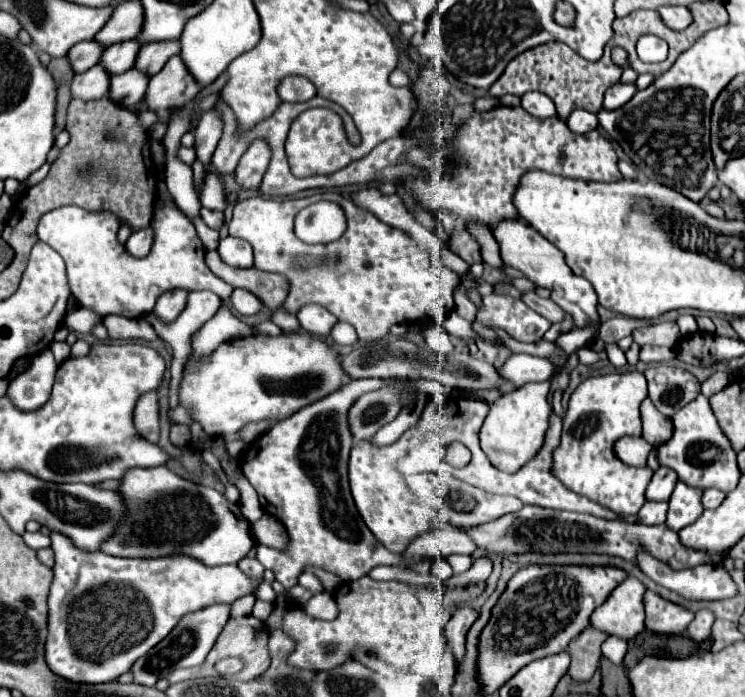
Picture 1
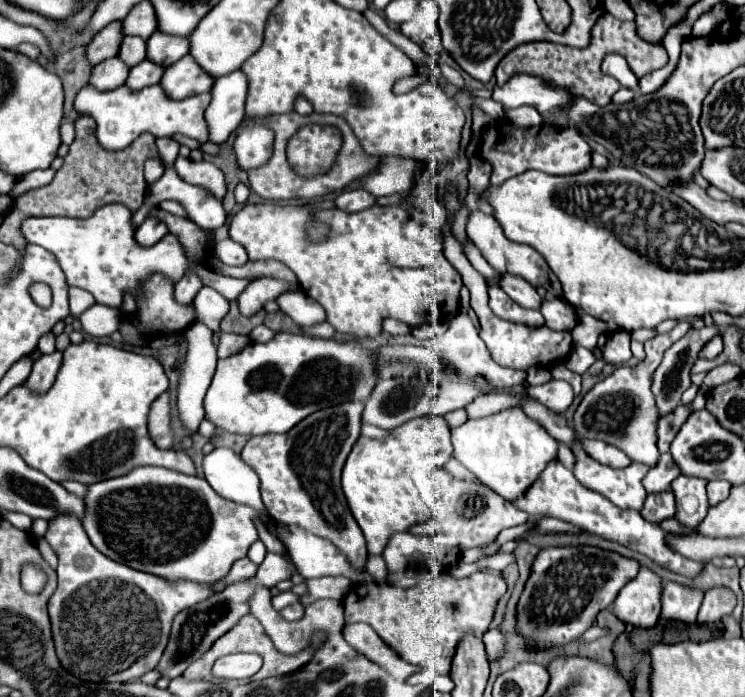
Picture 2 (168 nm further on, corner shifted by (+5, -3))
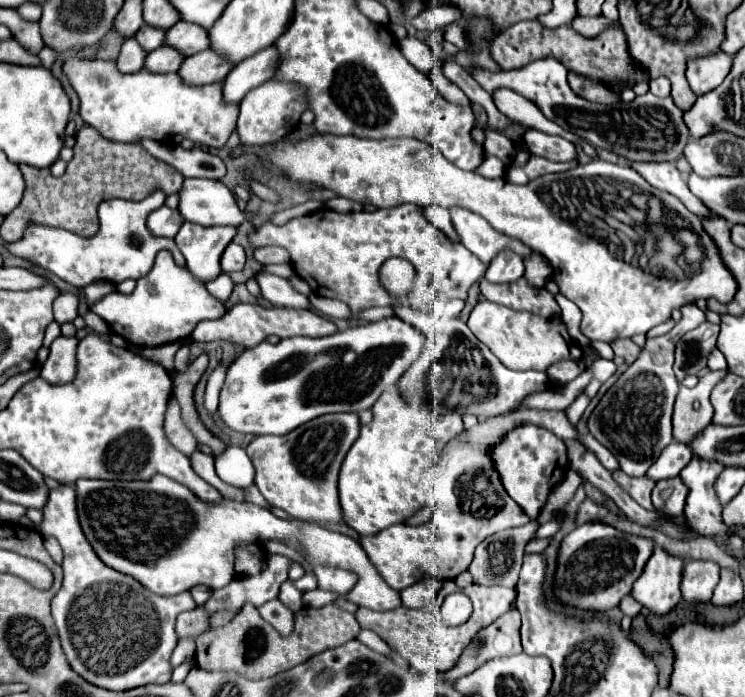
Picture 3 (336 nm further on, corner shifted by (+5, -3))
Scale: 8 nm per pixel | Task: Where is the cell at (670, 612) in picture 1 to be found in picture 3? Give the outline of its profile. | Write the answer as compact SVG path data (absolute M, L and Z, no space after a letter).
M688 562L684 564L680 592L686 602L710 602L712 590L720 580L716 562Z

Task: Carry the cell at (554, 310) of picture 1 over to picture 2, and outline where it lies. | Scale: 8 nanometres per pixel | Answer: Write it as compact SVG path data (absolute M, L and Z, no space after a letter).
M500 274L498 282L496 282L516 304L524 306L524 308L532 308L538 310L542 304L542 298L538 296L536 288L530 282L524 282L524 278L516 278L512 274Z

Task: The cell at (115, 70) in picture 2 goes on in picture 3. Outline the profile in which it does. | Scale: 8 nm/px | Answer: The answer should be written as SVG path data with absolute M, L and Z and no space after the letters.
M128 38L128 40L122 44L120 54L118 54L118 58L116 58L118 72L122 72L122 74L134 74L136 70L142 68L144 58L146 58L146 52L140 48L140 44L138 44L134 38Z

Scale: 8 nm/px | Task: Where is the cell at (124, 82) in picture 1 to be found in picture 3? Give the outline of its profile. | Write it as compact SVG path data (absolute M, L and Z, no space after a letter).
M160 46L156 50L152 50L148 56L146 56L146 62L144 62L144 70L150 70L150 72L156 72L156 74L168 74L168 72L178 72L180 64L182 64L182 56L180 52L176 52L174 48L166 48L166 46Z

